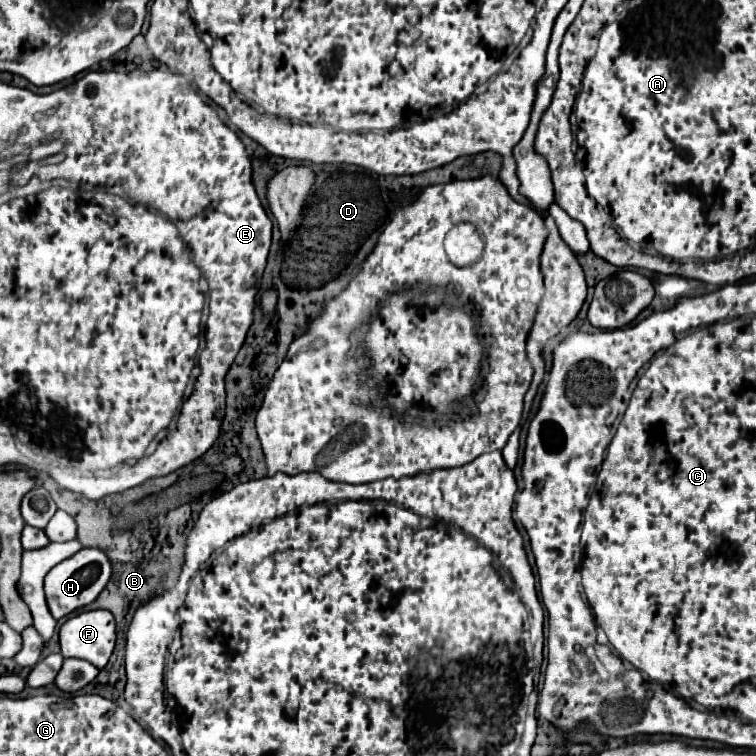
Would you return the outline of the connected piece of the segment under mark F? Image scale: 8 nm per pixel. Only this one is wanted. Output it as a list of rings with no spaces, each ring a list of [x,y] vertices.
[[[89,610],[69,618],[59,630],[63,658],[81,658],[103,668],[115,648],[115,620],[107,610]]]

